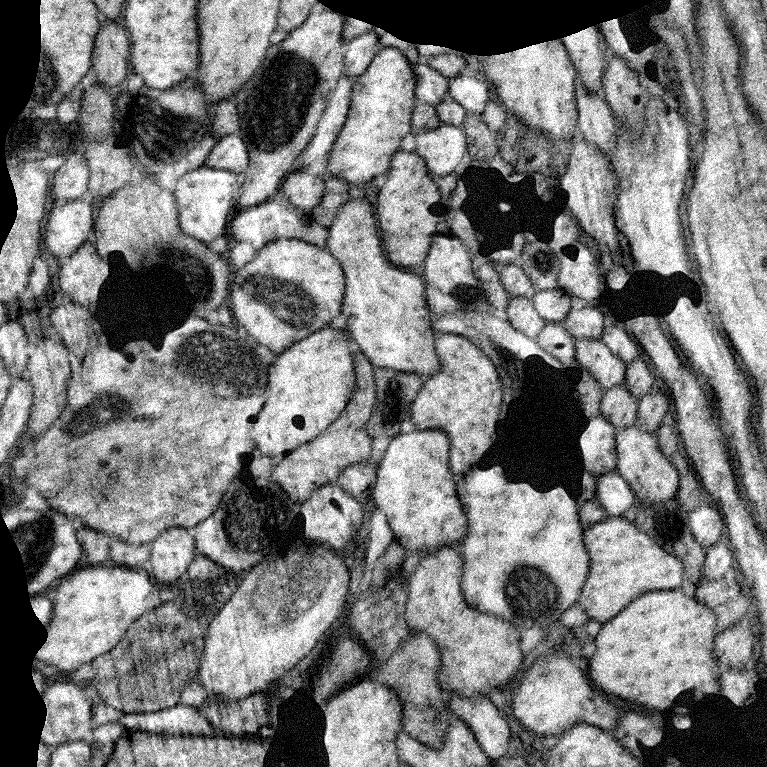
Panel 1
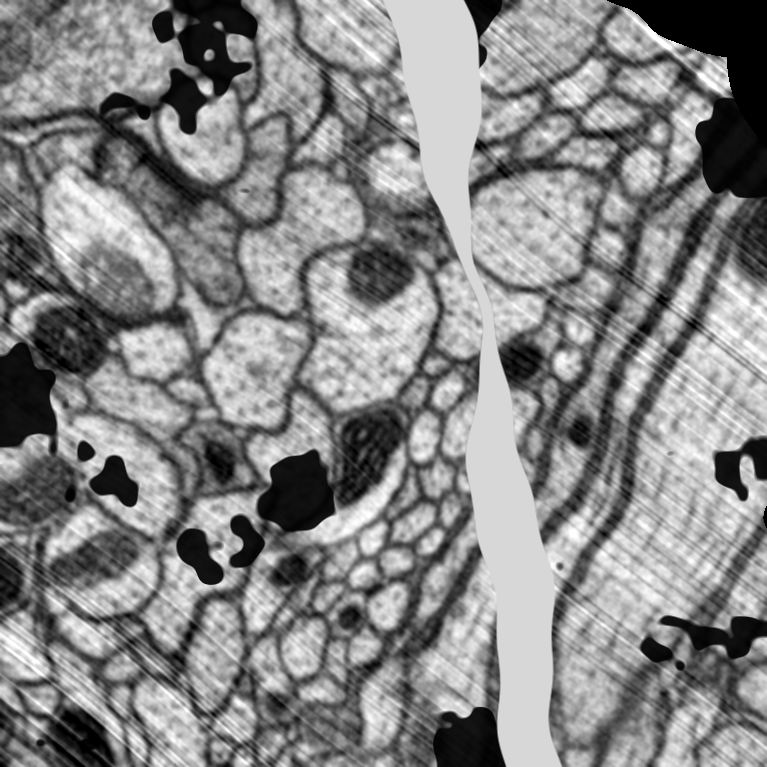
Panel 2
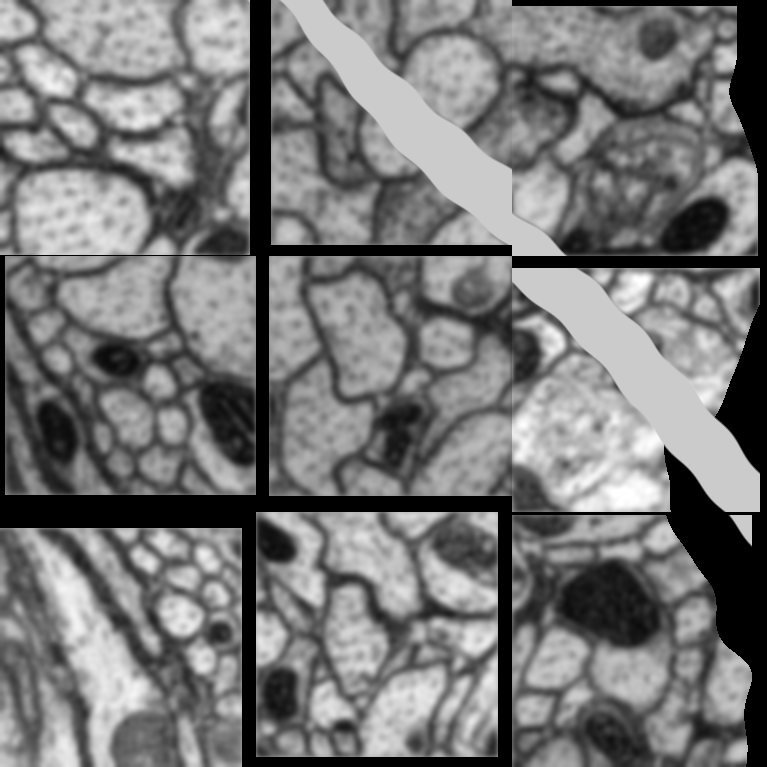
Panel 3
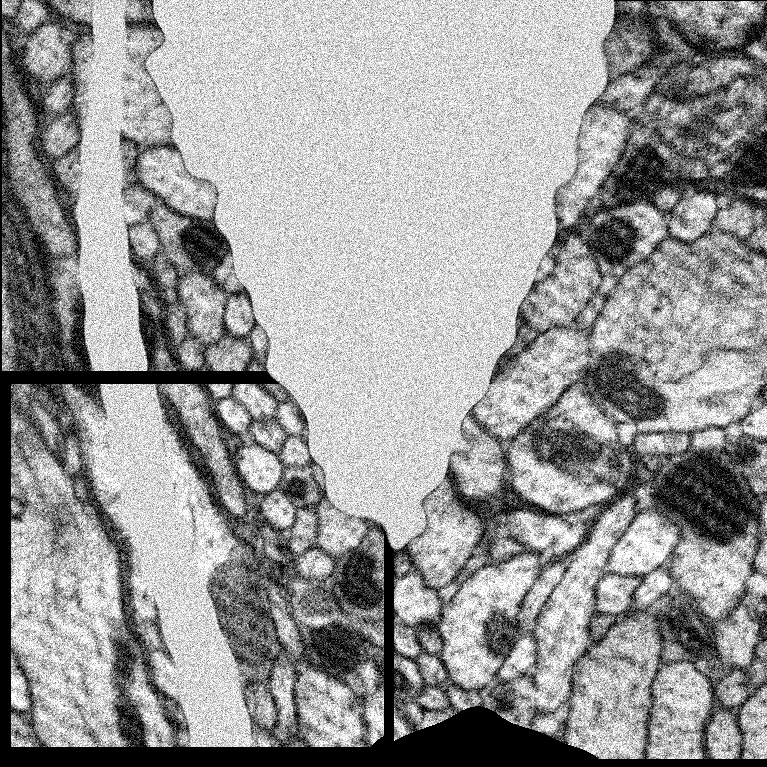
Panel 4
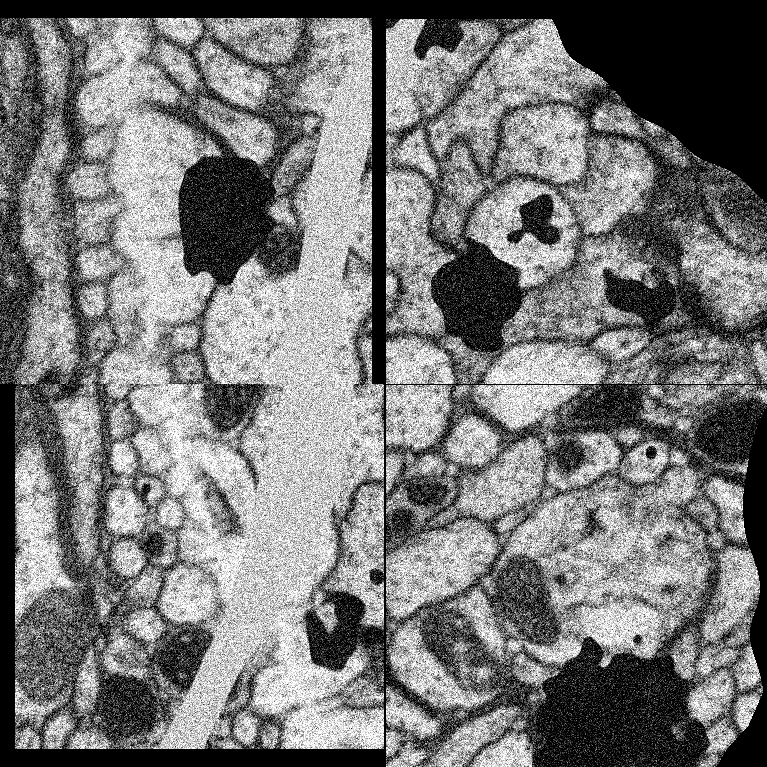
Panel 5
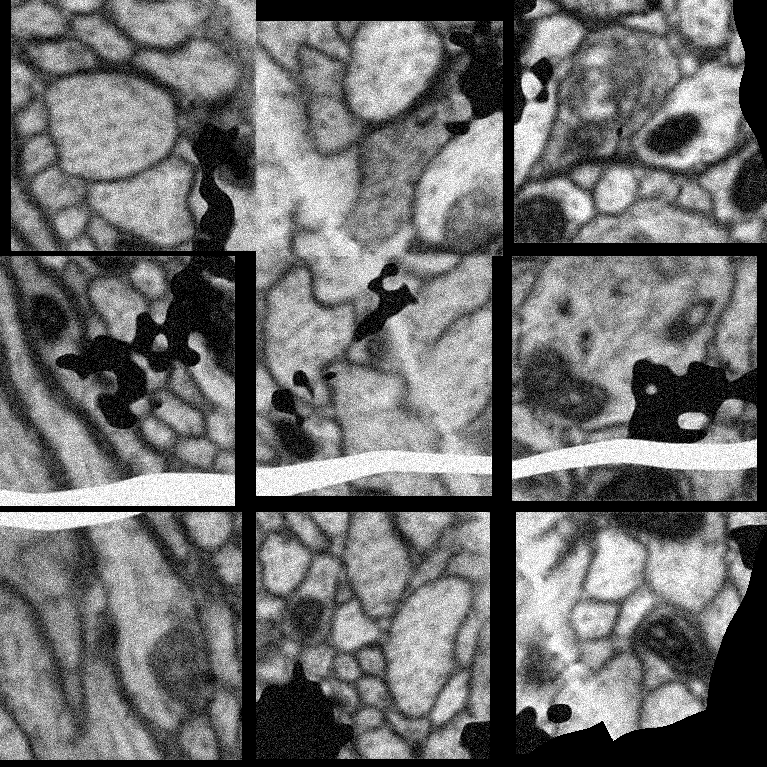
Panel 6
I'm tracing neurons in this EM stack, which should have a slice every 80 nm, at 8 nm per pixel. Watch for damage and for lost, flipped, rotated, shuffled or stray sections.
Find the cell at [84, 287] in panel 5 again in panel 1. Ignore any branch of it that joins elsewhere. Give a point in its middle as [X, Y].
[706, 523]

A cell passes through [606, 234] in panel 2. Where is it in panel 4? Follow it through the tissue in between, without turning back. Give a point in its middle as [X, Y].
[60, 134]

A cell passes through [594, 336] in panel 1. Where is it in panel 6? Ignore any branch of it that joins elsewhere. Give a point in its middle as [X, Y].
[199, 451]

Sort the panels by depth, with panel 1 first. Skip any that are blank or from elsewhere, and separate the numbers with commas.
1, 2, 6, 3, 4, 5

